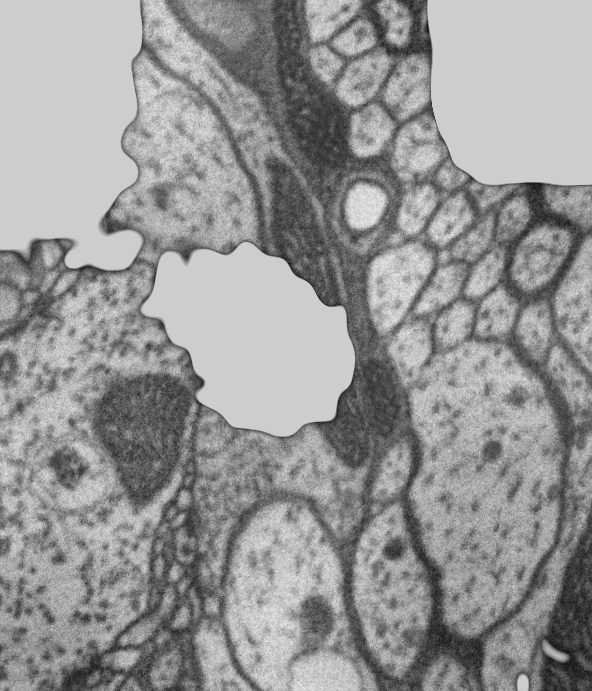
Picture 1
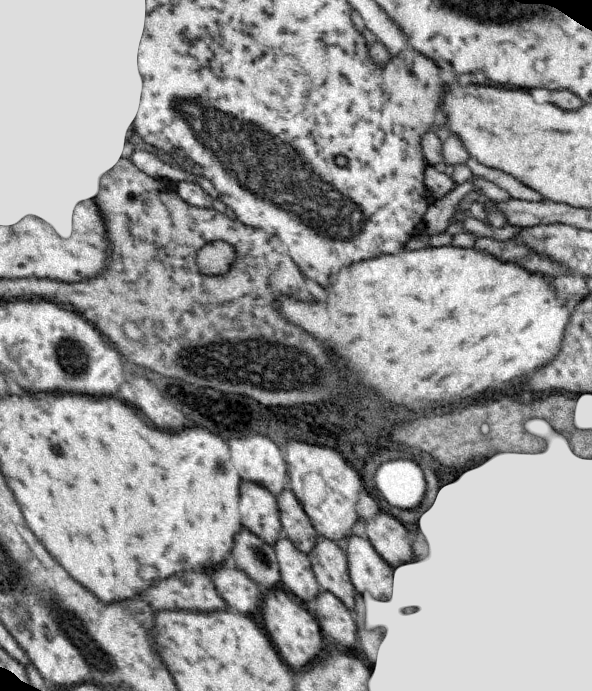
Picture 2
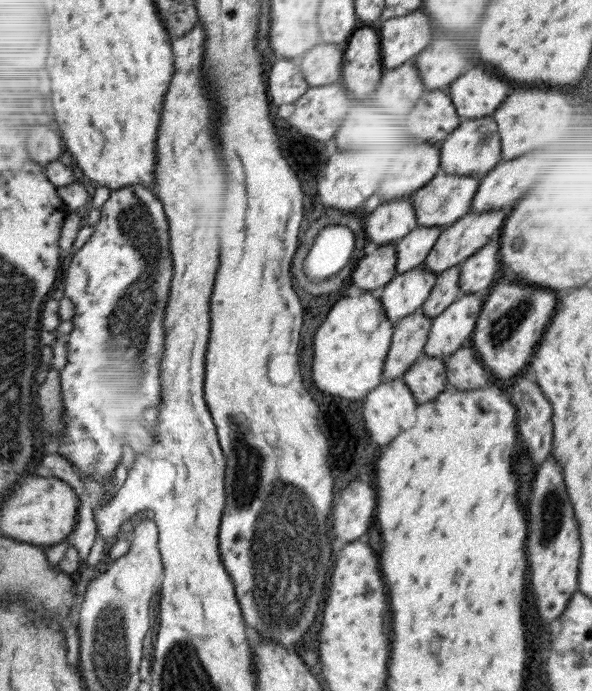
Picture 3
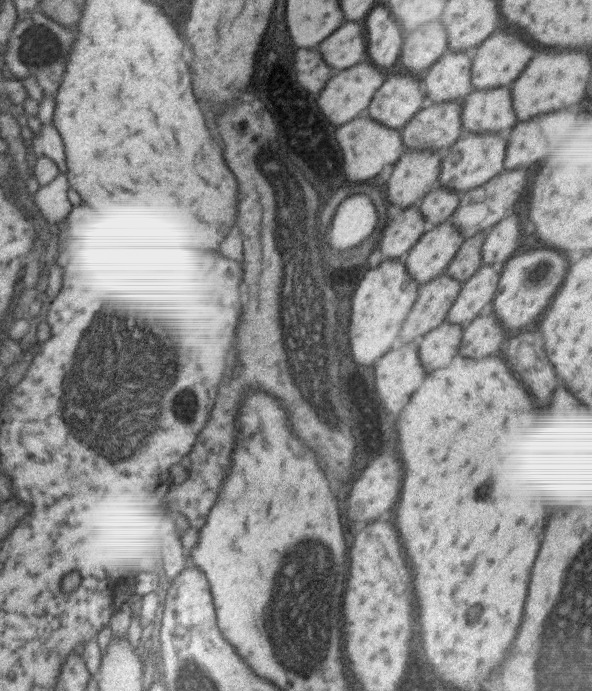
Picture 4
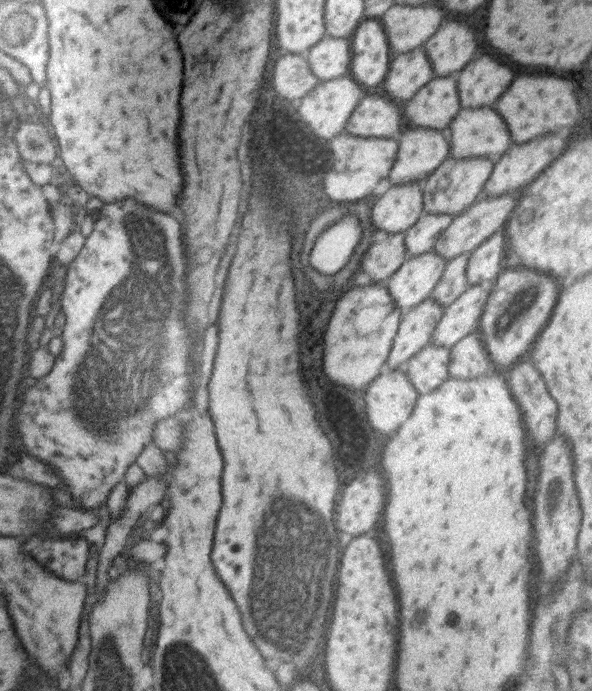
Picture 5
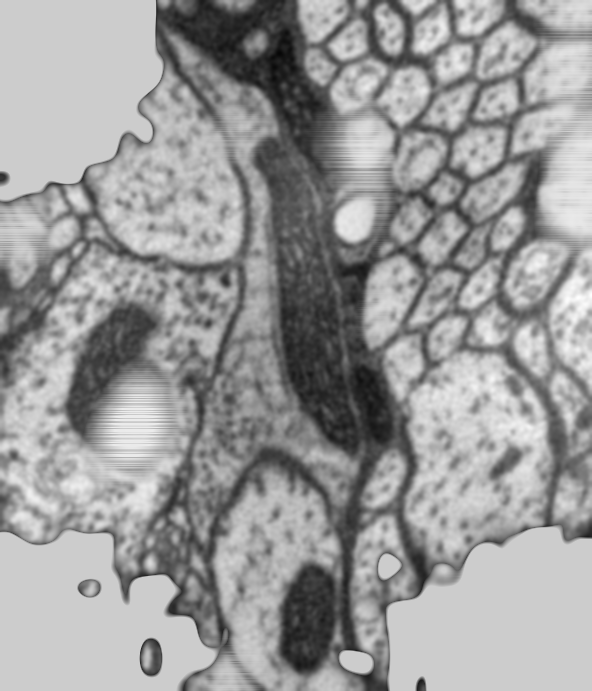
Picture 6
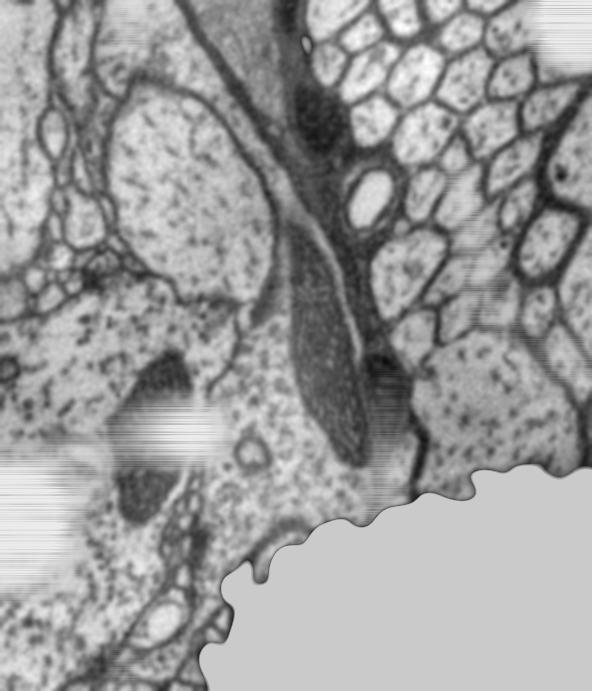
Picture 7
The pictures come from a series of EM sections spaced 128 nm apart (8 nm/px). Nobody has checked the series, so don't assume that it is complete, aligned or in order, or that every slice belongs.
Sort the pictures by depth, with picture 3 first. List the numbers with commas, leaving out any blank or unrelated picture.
3, 5, 4, 6, 1, 7, 2

